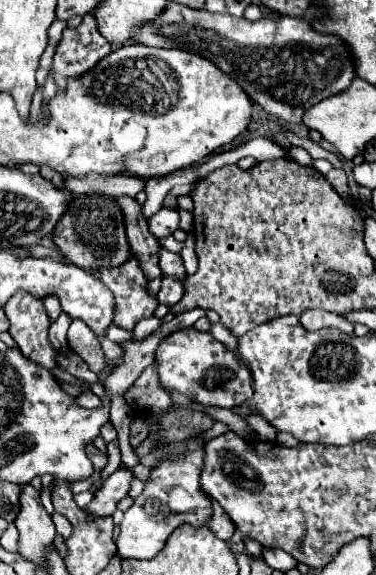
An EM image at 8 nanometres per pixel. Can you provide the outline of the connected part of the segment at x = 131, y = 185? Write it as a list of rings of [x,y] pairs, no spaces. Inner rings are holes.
[[[120,175],[111,177],[87,176],[82,179],[71,177],[64,184],[65,189],[75,195],[99,193],[111,197],[122,195],[135,197],[138,192],[145,189],[145,185],[145,182]]]

